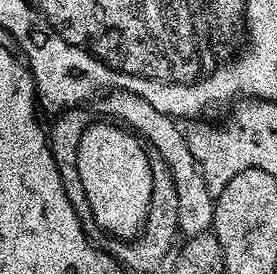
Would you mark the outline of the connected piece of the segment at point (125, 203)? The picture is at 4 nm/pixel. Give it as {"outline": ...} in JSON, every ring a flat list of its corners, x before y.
{"outline":[[92,121,77,148,85,204,101,229,123,240,136,239,151,207,153,162,146,145,132,131,107,122]]}

